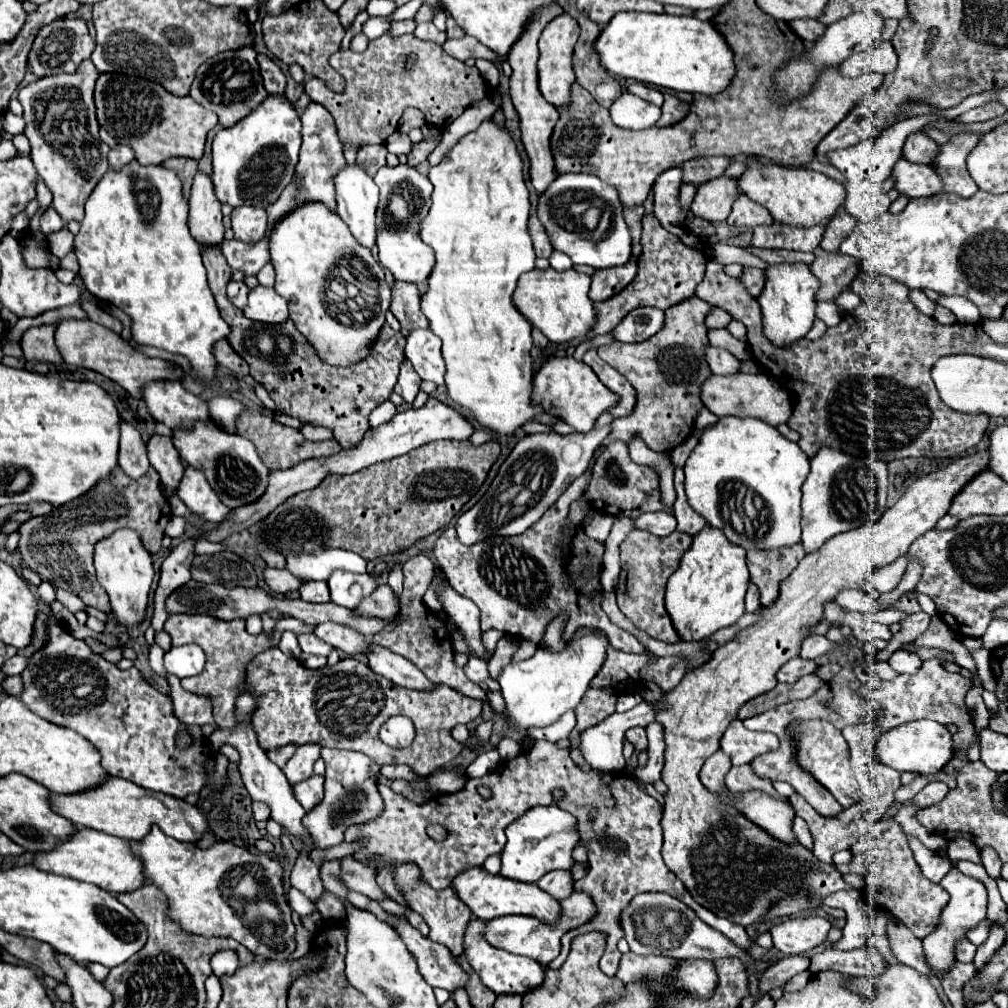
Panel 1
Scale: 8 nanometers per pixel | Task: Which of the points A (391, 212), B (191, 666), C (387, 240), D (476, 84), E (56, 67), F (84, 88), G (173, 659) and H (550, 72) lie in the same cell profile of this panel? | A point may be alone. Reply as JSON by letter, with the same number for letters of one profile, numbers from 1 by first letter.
{"A":1,"B":2,"C":1,"D":3,"E":4,"F":5,"G":2,"H":6}

